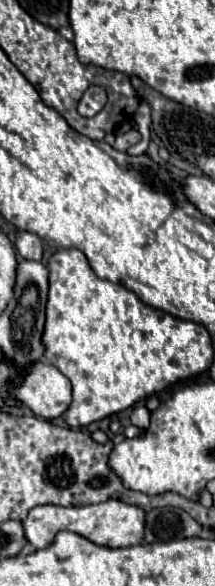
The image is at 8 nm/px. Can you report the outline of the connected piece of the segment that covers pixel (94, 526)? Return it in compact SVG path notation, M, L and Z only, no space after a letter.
M108 499L98 505L82 505L82 507L60 507L60 505L40 505L34 507L28 517L22 521L26 539L36 547L36 549L46 549L56 533L60 531L74 531L86 539L90 539L96 545L104 547L132 547L140 545L144 537L144 523L146 523L146 513L138 505L128 505L118 499Z

